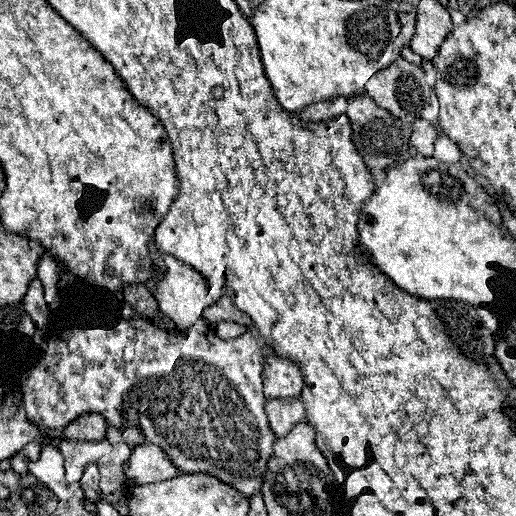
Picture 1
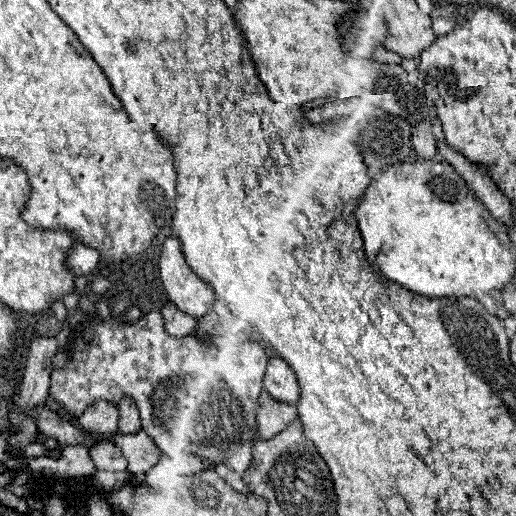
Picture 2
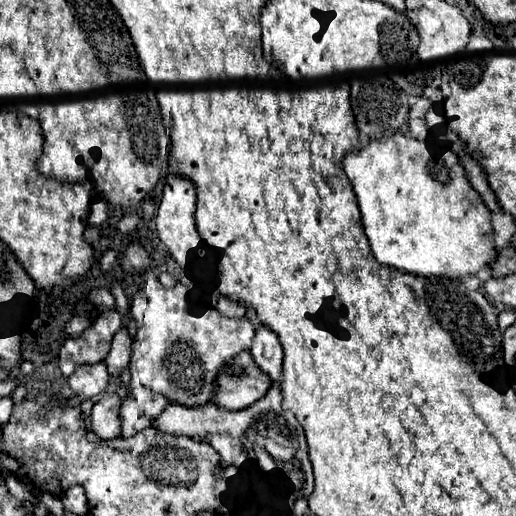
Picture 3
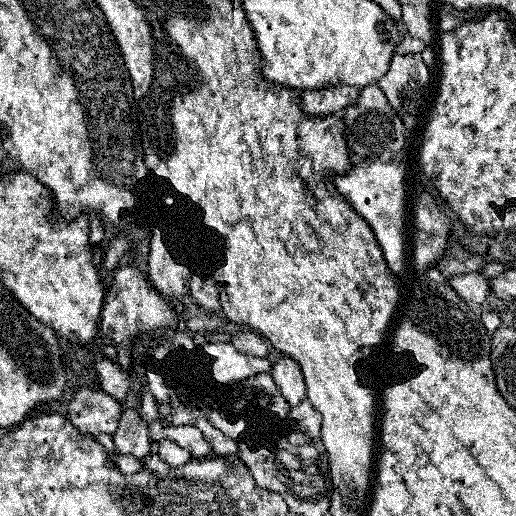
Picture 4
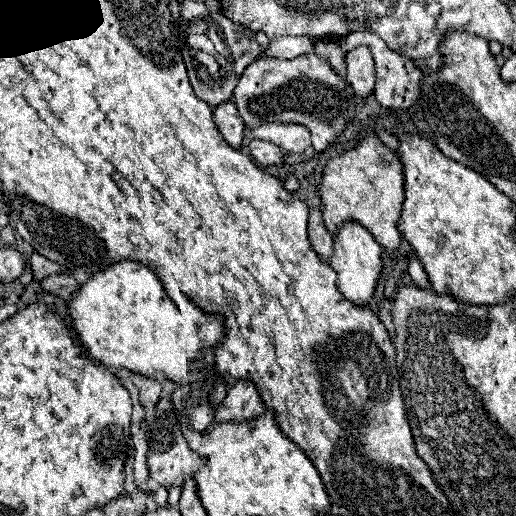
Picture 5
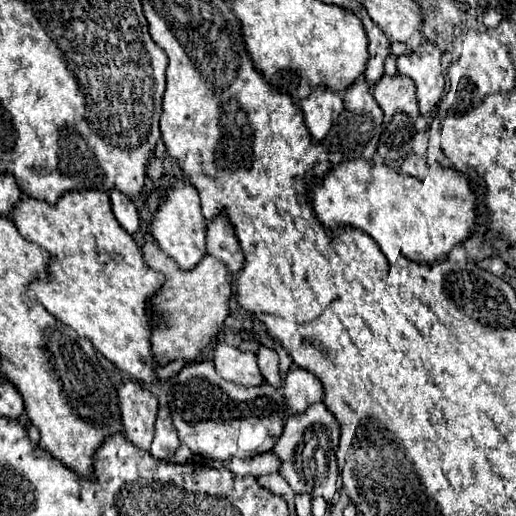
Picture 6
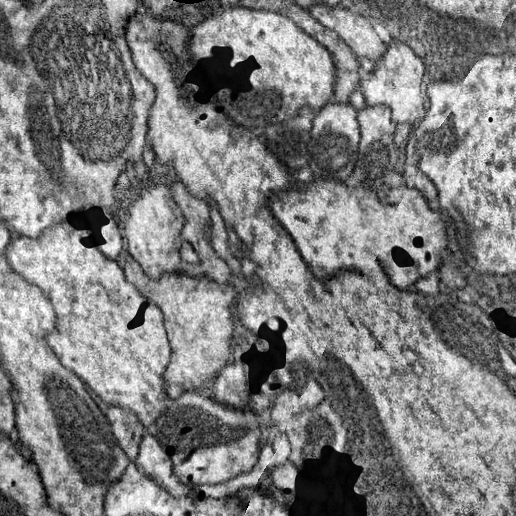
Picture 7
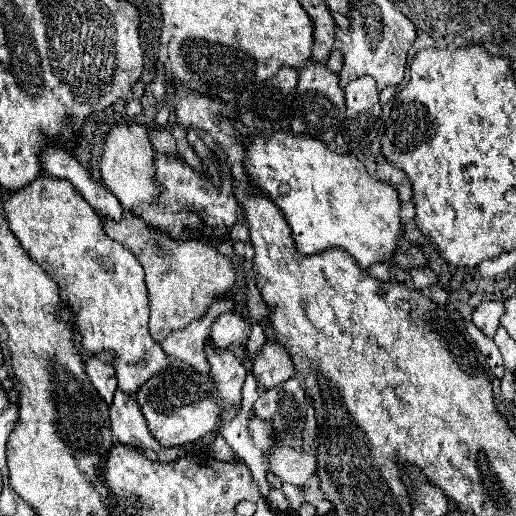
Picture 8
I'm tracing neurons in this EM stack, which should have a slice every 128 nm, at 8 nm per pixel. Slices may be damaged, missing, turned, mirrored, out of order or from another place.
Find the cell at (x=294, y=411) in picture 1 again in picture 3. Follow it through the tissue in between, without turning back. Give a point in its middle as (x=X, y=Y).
(x=241, y=382)

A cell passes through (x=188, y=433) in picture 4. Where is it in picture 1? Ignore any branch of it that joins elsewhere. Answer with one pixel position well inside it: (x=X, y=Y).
(x=76, y=456)

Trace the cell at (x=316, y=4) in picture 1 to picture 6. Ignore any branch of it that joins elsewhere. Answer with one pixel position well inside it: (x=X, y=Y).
(x=296, y=43)

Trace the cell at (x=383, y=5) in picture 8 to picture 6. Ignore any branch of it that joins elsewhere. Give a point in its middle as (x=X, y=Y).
(x=424, y=66)

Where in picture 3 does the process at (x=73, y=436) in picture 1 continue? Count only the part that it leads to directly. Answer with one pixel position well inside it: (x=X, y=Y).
(x=90, y=380)

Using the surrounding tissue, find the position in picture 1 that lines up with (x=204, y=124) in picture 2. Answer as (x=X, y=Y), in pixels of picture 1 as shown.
(x=188, y=129)

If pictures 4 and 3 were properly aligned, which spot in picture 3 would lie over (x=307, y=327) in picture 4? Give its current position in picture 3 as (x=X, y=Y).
(x=288, y=297)

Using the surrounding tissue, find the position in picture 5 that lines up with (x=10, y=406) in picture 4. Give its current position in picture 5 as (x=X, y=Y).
(x=481, y=73)

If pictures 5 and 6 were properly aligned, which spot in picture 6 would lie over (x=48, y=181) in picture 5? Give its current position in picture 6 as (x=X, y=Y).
(x=496, y=358)

